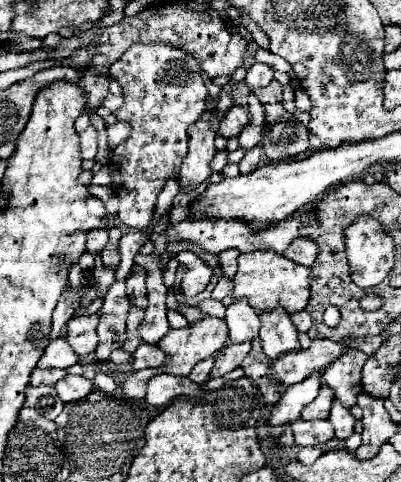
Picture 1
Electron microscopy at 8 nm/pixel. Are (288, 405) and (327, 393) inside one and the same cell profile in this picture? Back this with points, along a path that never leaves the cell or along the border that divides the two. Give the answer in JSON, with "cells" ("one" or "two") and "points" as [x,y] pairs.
{"cells":"two","points":[[300,419],[302,409],[317,397],[317,394],[319,393],[319,390],[321,389],[322,385]]}

